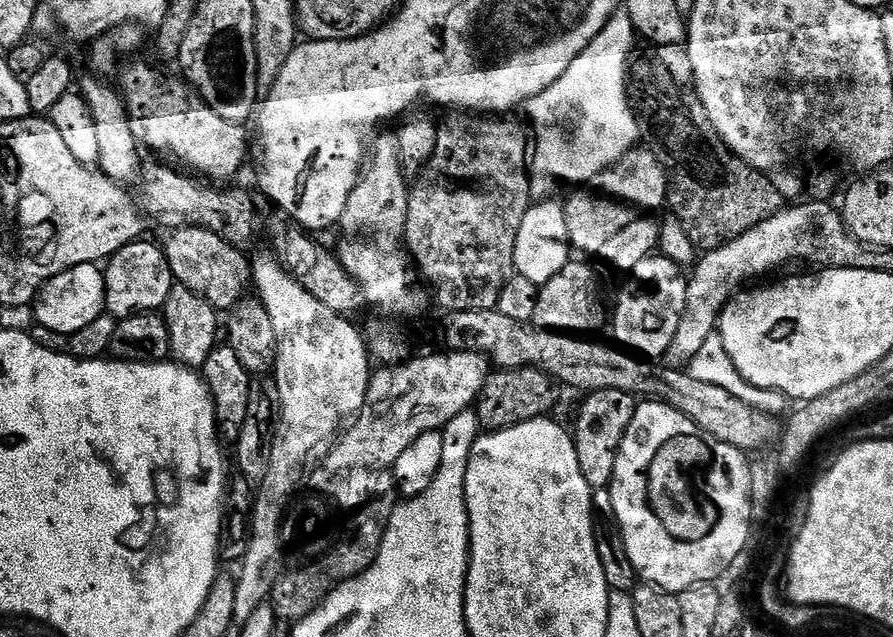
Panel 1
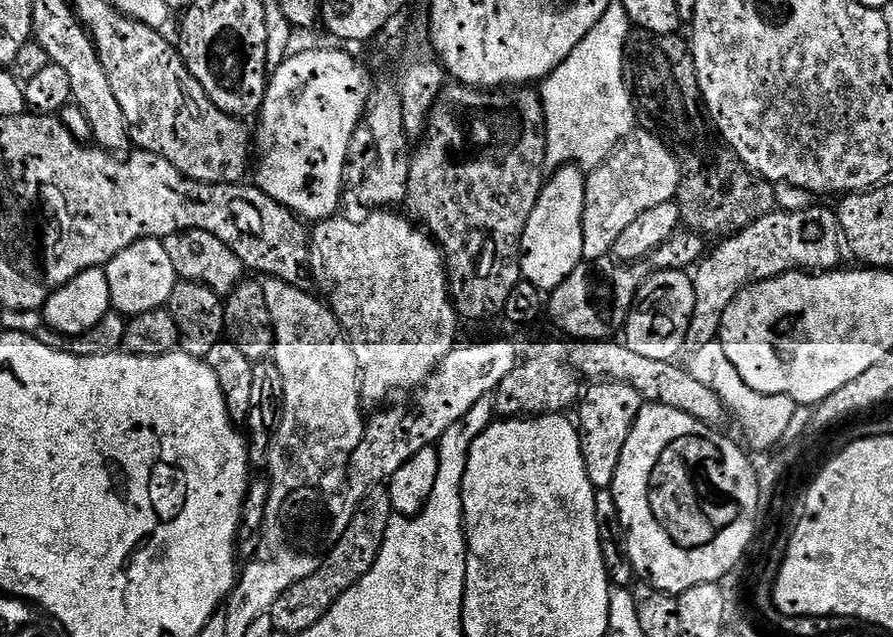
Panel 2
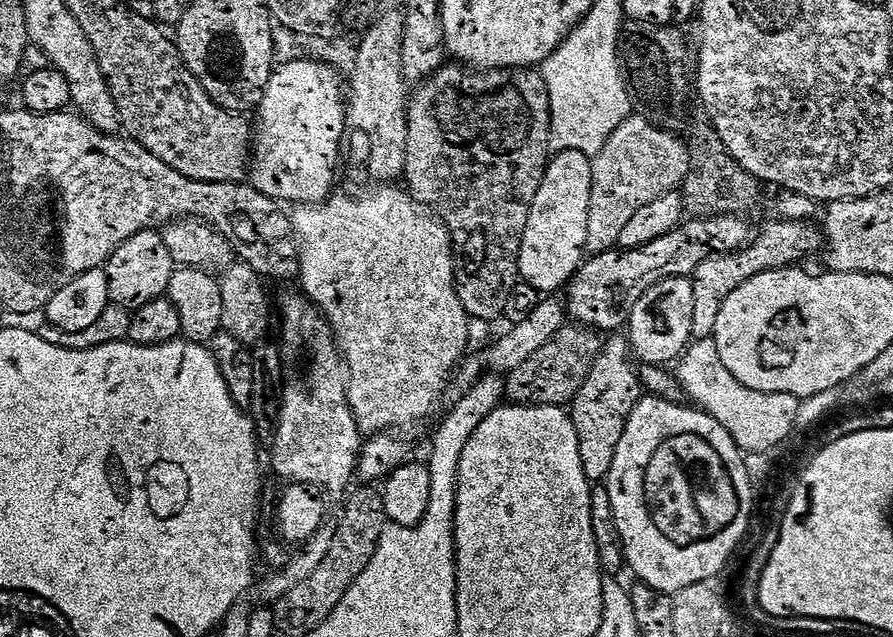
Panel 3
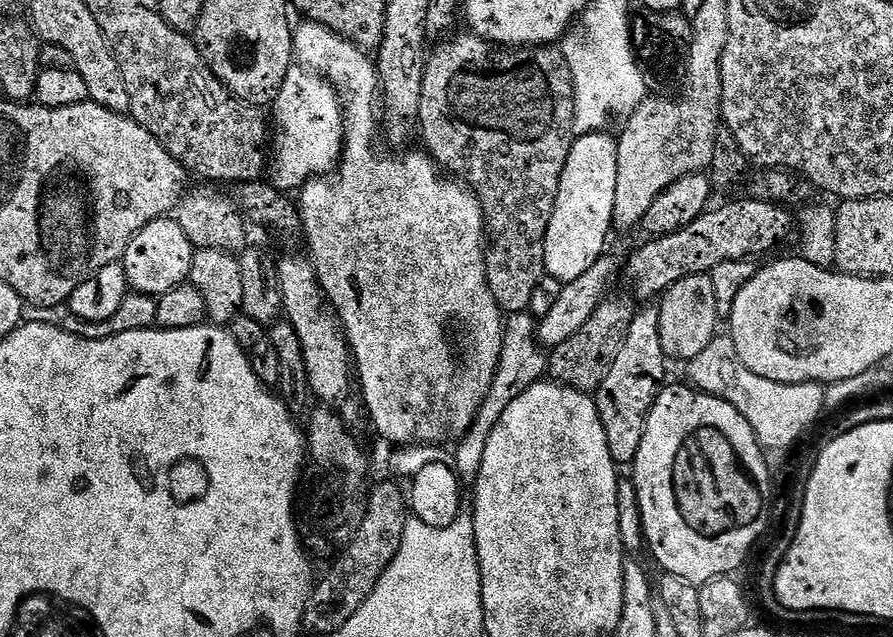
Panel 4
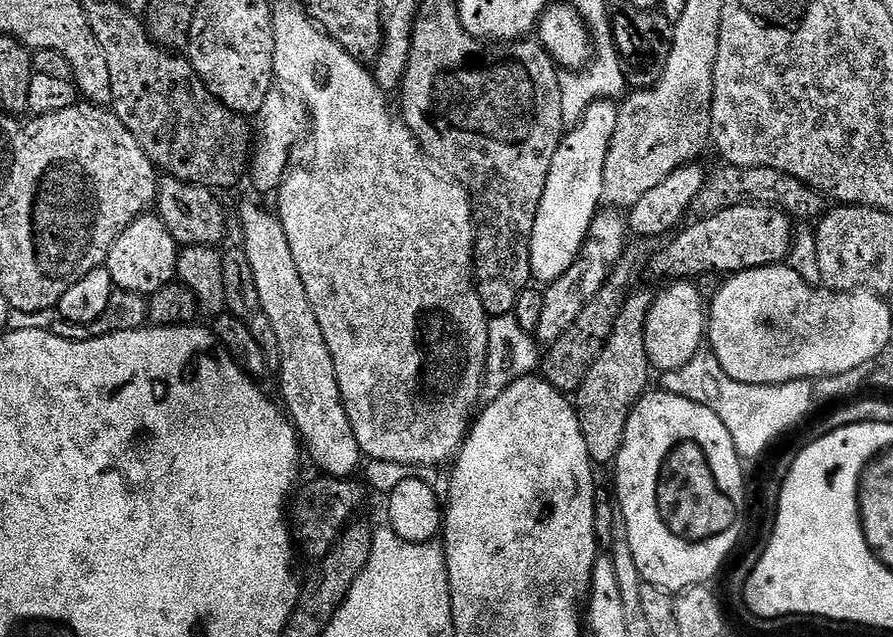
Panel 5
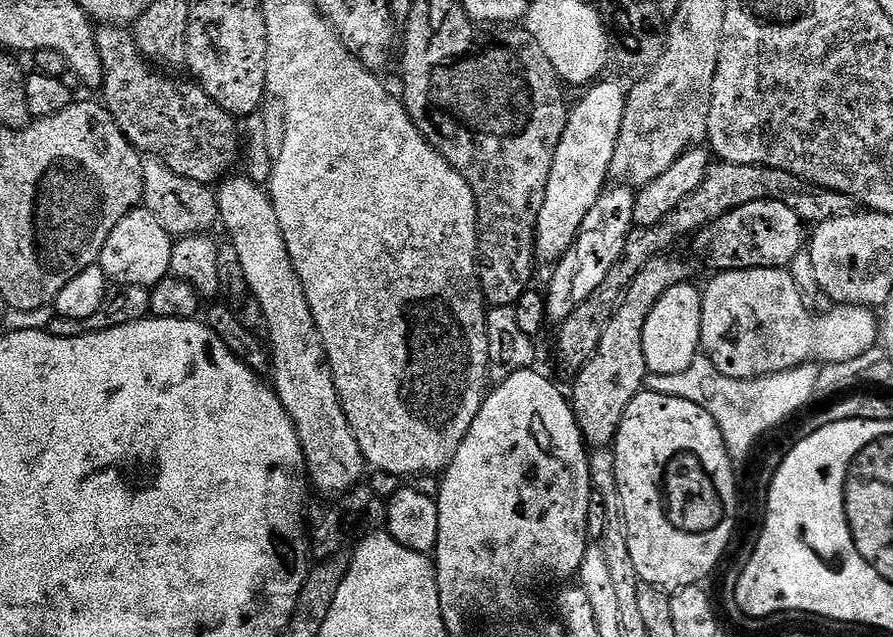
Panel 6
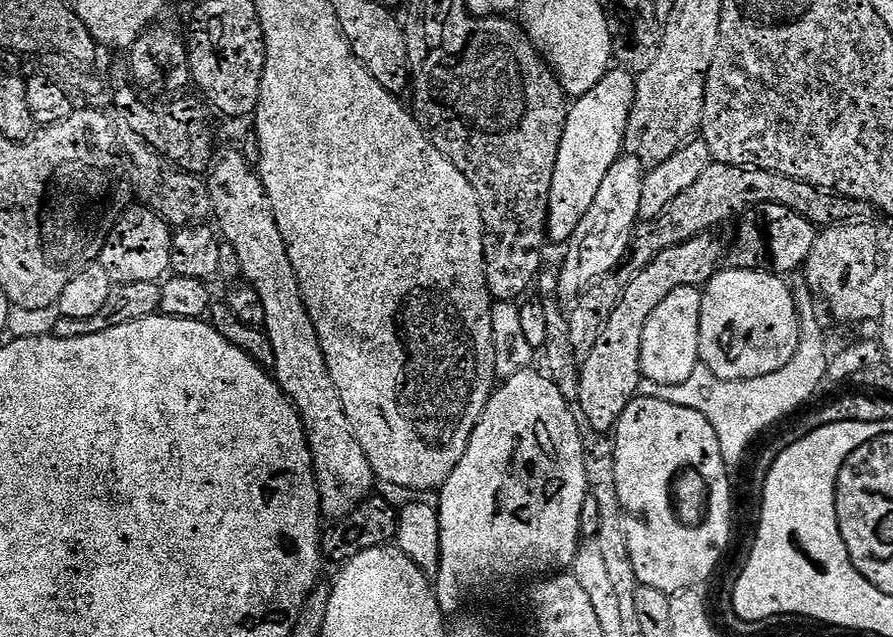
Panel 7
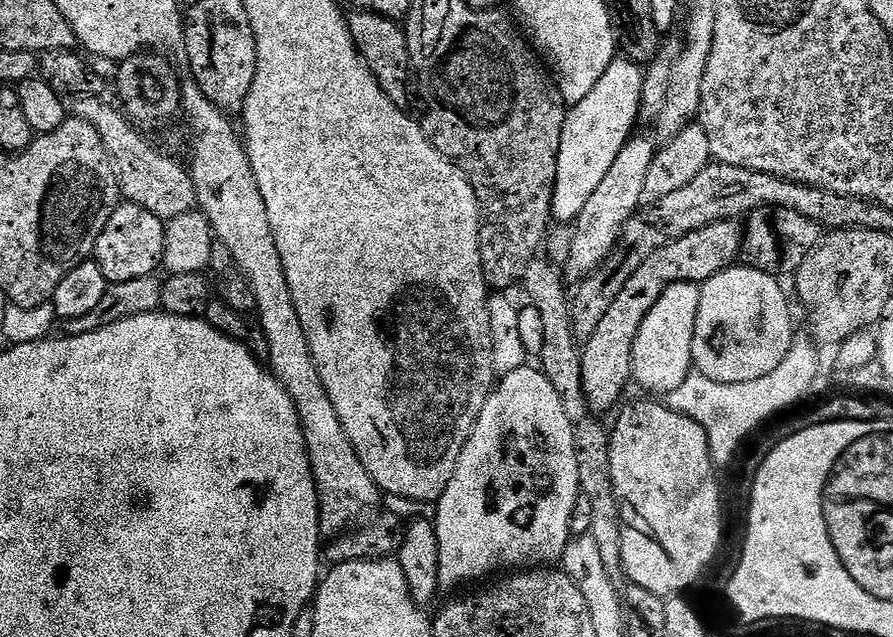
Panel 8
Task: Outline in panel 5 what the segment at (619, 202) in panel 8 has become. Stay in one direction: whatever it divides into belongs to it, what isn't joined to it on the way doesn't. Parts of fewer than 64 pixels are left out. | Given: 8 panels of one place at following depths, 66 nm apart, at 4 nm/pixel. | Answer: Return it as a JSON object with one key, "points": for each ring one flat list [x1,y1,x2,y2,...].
{"points":[[604,210,597,215,592,221,590,231,592,237,584,241,584,250,580,253,580,259,575,260,562,274,562,278,558,278,553,284,543,289,539,316,534,327,535,339,541,345,547,346,553,344,558,338,562,338,562,334,566,334,566,330,574,326,578,314,582,314,584,307,596,297,598,290,608,279,610,259,608,260,607,256,608,244,604,240,614,239,620,232,620,224,622,228,621,217,619,220,615,215,619,216,612,210]]}

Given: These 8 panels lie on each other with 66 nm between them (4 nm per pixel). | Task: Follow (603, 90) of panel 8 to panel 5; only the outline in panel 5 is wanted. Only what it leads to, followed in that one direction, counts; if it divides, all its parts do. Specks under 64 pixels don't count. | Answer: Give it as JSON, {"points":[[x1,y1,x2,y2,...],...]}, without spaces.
{"points":[[611,99,595,100,584,115,567,129,550,162,546,186,526,249,532,276,540,286,553,284,562,278,575,260,580,259,584,241,590,236,592,221,602,208,608,140,614,138,619,113,619,107]]}

